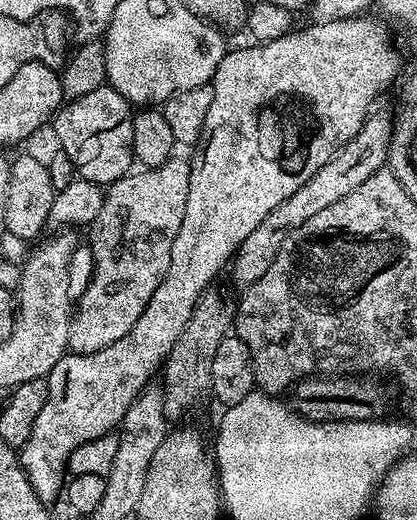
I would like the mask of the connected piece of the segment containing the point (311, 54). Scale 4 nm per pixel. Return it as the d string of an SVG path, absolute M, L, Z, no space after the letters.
M360 16L346 18L345 20L333 20L332 22L307 24L304 30L296 29L294 32L281 36L272 42L250 44L251 46L243 46L240 50L231 48L224 54L217 72L211 77L209 83L213 92L213 104L209 104L209 113L205 116L203 130L200 132L197 145L194 147L194 149L196 148L195 155L190 155L189 158L191 171L189 172L189 196L185 199L185 220L181 220L181 229L177 232L177 240L173 240L173 252L169 256L169 268L165 272L161 284L157 284L157 292L153 292L153 296L149 296L149 304L145 304L145 312L141 312L137 324L133 324L133 328L129 328L129 332L125 332L125 336L121 336L121 340L113 340L113 344L109 344L109 348L101 348L92 354L73 354L68 352L64 354L61 360L57 360L57 364L53 364L53 368L47 373L46 380L49 396L45 399L45 405L41 408L41 413L38 414L37 420L33 424L33 432L29 432L29 440L18 451L19 463L23 465L25 476L33 488L33 492L43 503L51 504L51 501L58 494L60 497L65 486L69 456L73 456L73 452L77 448L81 448L81 444L85 444L89 440L97 440L97 436L112 433L119 423L123 421L125 412L131 407L133 400L139 398L139 395L154 379L151 377L154 374L156 377L156 374L160 371L167 354L177 342L177 338L181 336L181 332L184 331L185 324L189 321L189 316L193 315L193 308L197 304L199 297L206 290L212 289L214 282L211 281L222 270L224 273L228 269L229 263L235 257L236 250L238 250L242 241L249 236L249 232L253 232L257 224L261 223L261 220L264 220L265 216L273 211L273 208L277 208L283 200L288 200L289 196L297 191L297 188L301 188L319 168L324 167L336 152L342 149L353 136L357 135L358 130L363 126L363 122L372 113L373 107L371 107L371 104L373 98L398 76L399 54L395 51L394 44L391 43L391 36L383 28L382 24L384 25L384 23L378 17L375 17L376 19L371 17Z

